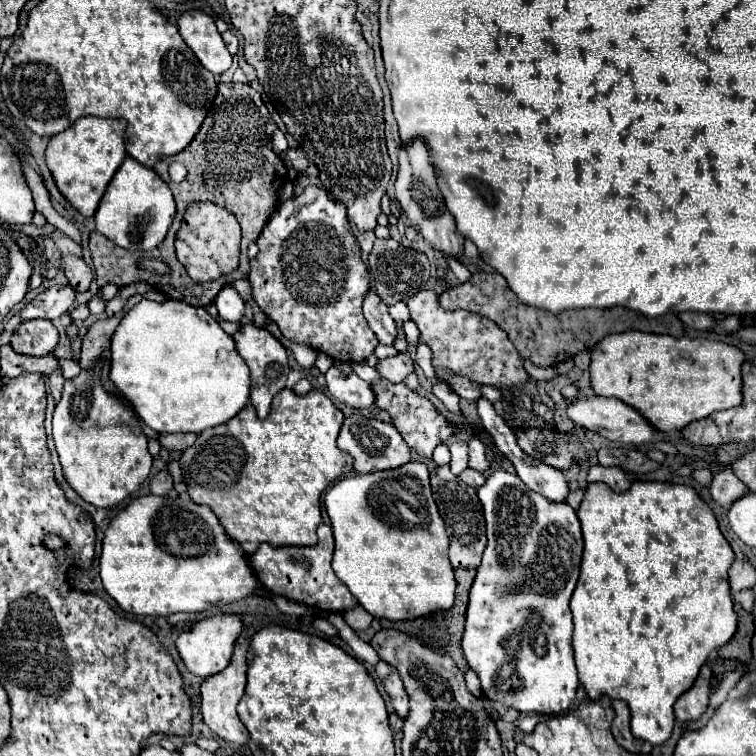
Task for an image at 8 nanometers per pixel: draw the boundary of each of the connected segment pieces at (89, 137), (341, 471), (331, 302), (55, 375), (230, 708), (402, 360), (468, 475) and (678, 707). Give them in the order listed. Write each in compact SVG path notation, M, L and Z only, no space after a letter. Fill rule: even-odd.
M80 117L74 125L54 135L48 143L46 163L56 179L56 185L72 207L76 207L84 217L92 217L96 213L110 179L126 157L124 125L126 123L118 119Z
M282 389L274 399L272 399L272 409L270 409L270 415L266 419L258 419L256 417L256 409L248 403L236 417L232 417L228 423L222 423L218 427L212 427L212 429L206 429L198 435L196 443L192 447L188 447L182 457L180 457L180 467L182 467L182 479L188 487L188 495L192 497L194 503L200 503L200 505L208 505L214 515L220 519L220 523L224 525L224 529L228 531L228 535L232 539L236 539L242 549L246 553L254 553L258 549L258 545L262 541L266 543L272 543L272 545L312 545L316 543L316 527L322 523L322 511L320 511L320 495L322 491L334 483L336 479L352 473L354 469L354 461L348 453L340 451L338 445L336 445L336 439L338 439L338 433L340 433L340 427L342 427L342 421L344 421L344 415L338 407L334 407L334 403L322 393L322 391L310 391L306 395L296 395L292 389Z
M306 187L302 195L284 201L284 203L280 205L280 209L276 209L276 213L272 213L268 225L262 229L262 233L260 233L260 237L258 237L256 243L258 243L260 253L250 261L252 269L250 269L250 273L248 273L248 281L252 283L256 305L278 325L278 329L282 331L282 335L284 335L288 341L304 343L304 345L308 345L308 347L312 347L312 349L316 349L316 351L322 351L322 353L326 353L326 355L330 355L332 359L342 361L342 363L362 363L362 361L366 361L366 359L374 353L374 349L376 349L376 345L378 345L376 335L372 333L372 329L368 327L368 323L364 321L364 315L362 315L362 301L364 301L364 297L366 297L368 291L370 291L370 275L368 275L368 269L366 269L364 261L360 259L360 247L358 247L358 241L356 241L356 237L354 237L354 233L352 233L352 229L350 229L348 219L346 219L346 209L344 209L344 205L340 205L340 203L334 201L334 199L330 199L328 193L326 193L324 189L320 189L320 187Z
M52 371L48 375L48 383L50 383L50 391L52 391L54 401L58 401L60 399L60 393L62 393L62 383L64 383L64 377L60 375L60 371Z
M236 645L234 655L230 659L230 665L224 671L220 671L220 673L202 681L204 723L210 727L210 731L216 737L220 737L224 741L230 741L230 743L236 743L236 745L246 745L248 739L250 739L248 729L242 725L242 721L238 719L238 713L236 713L236 705L238 705L240 697L244 695L244 687L246 687L246 647Z
M398 353L396 357L390 357L390 359L384 359L384 361L378 363L378 373L380 373L384 379L392 381L392 383L404 381L404 379L406 379L410 373L414 373L414 371L416 371L416 363L414 363L414 359L412 359L410 355L406 355L406 353Z
M470 467L460 473L460 479L462 479L466 485L470 485L470 487L480 487L480 485L484 485L484 481L486 481L486 477L484 477L480 471L470 469Z
M702 665L698 679L694 681L694 685L676 699L674 703L674 715L680 721L694 721L698 719L708 705L708 695L710 695L710 677L712 671L708 665Z

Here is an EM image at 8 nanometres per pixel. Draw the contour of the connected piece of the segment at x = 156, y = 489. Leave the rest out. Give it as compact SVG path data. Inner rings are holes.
M160 471L156 473L152 479L150 479L150 493L152 495L166 495L170 489L172 489L172 477L168 471Z

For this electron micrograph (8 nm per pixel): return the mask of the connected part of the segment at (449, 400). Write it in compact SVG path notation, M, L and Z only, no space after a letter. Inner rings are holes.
M438 382L432 389L434 395L443 402L451 412L459 412L459 395L445 382Z

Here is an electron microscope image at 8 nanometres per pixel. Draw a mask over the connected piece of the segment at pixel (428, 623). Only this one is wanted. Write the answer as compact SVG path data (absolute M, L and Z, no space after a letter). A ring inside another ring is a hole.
M468 569L468 571L456 571L456 583L458 583L458 589L456 589L456 601L450 609L448 615L440 615L440 613L434 613L434 615L428 615L428 617L420 617L420 619L414 619L414 621L406 621L406 623L388 623L392 629L398 629L402 633L408 633L410 637L414 637L416 641L420 641L422 645L426 647L432 647L434 651L442 653L442 655L448 655L454 659L454 663L458 665L458 669L462 673L468 671L468 663L462 655L462 647L460 647L460 639L462 639L462 631L464 631L464 613L466 613L466 603L468 603L468 591L472 587L472 581L474 581L474 575L476 575L476 569Z

